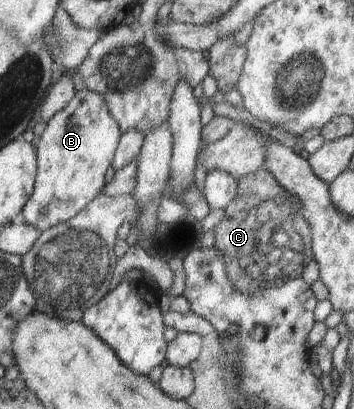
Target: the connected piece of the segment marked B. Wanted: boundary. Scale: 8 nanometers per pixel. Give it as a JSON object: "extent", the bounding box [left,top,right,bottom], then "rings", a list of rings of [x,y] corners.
{"extent":[19,91,122,232],"rings":[[[76,91],[68,106],[47,122],[36,147],[38,172],[19,221],[44,232],[74,218],[103,191],[106,170],[112,165],[122,130],[98,92]]]}

